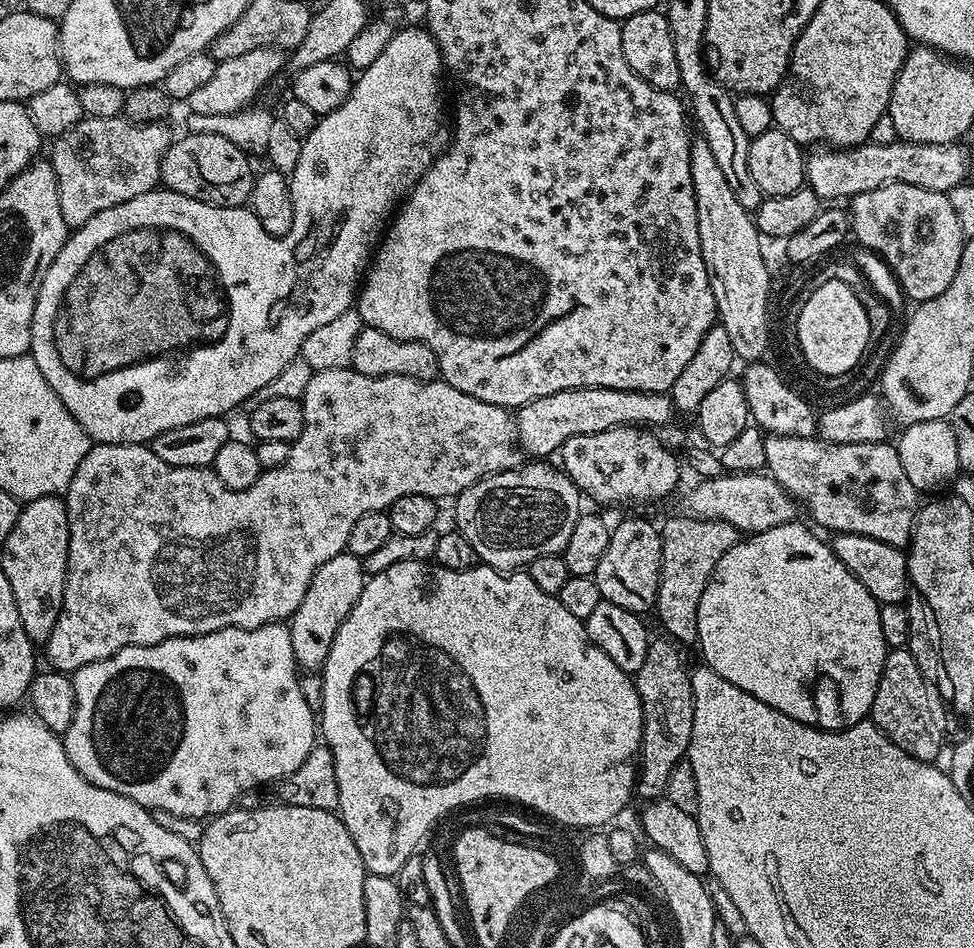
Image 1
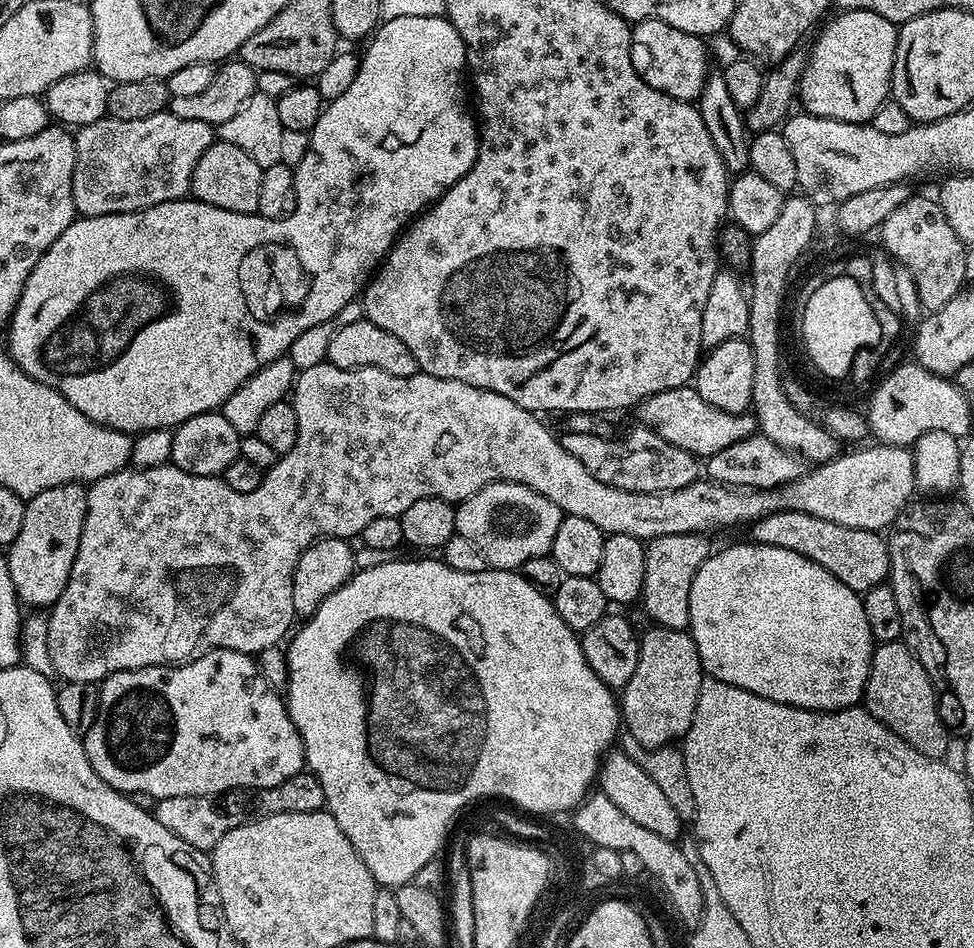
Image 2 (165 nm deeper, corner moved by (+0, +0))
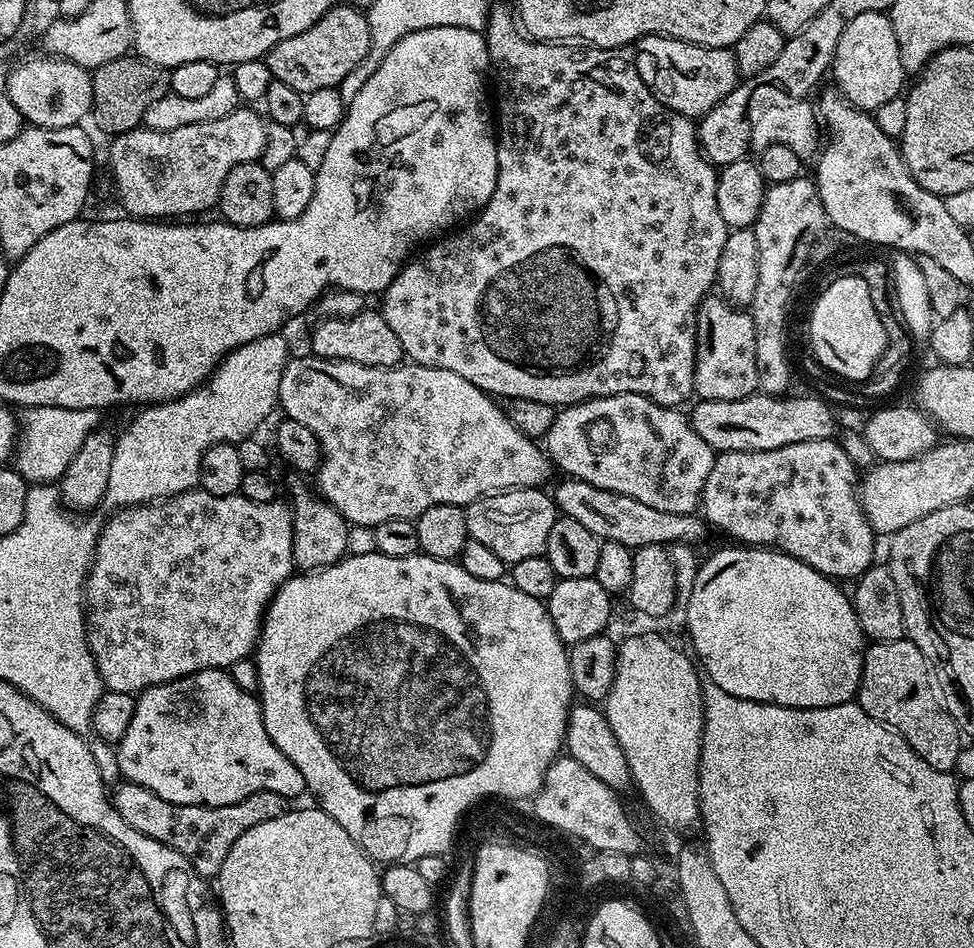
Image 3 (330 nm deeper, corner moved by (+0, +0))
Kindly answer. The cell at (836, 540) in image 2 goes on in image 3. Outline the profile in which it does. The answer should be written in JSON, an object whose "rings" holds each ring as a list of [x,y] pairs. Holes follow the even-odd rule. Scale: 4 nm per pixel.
{"rings":[[[571,478],[561,479],[561,484],[554,491],[556,507],[563,515],[574,518],[581,526],[586,526],[590,534],[594,534],[601,542],[622,542],[622,546],[630,549],[642,546],[663,544],[696,544],[704,536],[706,524],[696,514],[666,514],[662,510],[654,510],[654,506],[646,506],[638,502],[638,498],[626,498],[626,494],[618,494],[614,490],[602,490],[598,486],[590,486],[590,482],[582,482]]]}

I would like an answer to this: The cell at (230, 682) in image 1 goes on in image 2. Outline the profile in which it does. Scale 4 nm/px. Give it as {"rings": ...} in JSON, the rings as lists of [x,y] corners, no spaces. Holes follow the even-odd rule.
{"rings":[[[215,648],[202,658],[189,660],[186,664],[159,664],[149,668],[139,668],[138,670],[122,670],[115,672],[105,678],[99,685],[100,705],[96,711],[94,722],[90,730],[83,733],[84,749],[86,758],[90,766],[111,788],[117,788],[119,792],[125,794],[137,794],[141,792],[144,796],[152,796],[156,800],[162,798],[178,798],[179,796],[214,796],[219,797],[220,792],[228,792],[231,788],[252,788],[259,790],[278,786],[278,782],[286,782],[286,778],[294,778],[294,774],[305,771],[304,743],[294,726],[294,722],[288,717],[288,710],[281,693],[272,688],[266,678],[262,678],[260,668],[255,659],[247,652],[238,650],[226,650],[225,648]]]}

